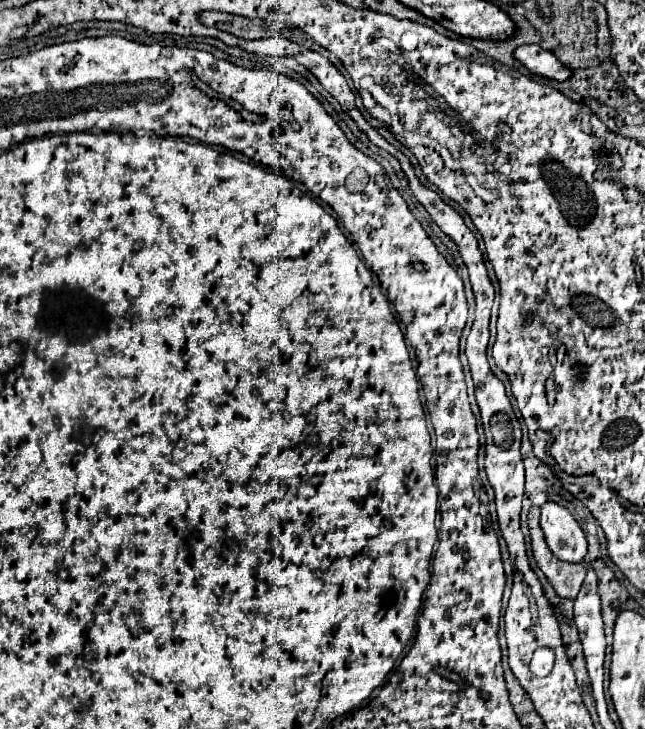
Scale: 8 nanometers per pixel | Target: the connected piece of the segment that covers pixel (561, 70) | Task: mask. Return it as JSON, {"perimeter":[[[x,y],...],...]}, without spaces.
{"perimeter":[[[524,45],[514,49],[514,59],[520,61],[532,75],[540,75],[546,79],[558,79],[566,81],[570,77],[570,69],[564,67],[552,51],[542,49],[540,45]]]}

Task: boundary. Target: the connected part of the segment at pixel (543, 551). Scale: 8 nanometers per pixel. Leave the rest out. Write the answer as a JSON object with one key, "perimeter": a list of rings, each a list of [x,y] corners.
{"perimeter":[[[544,534],[538,537],[532,537],[531,544],[533,549],[534,558],[537,566],[546,575],[552,587],[560,597],[568,597],[574,599],[580,591],[580,585],[586,577],[588,571],[588,563],[568,563],[554,559],[553,553],[548,549],[548,545],[544,545]]]}

